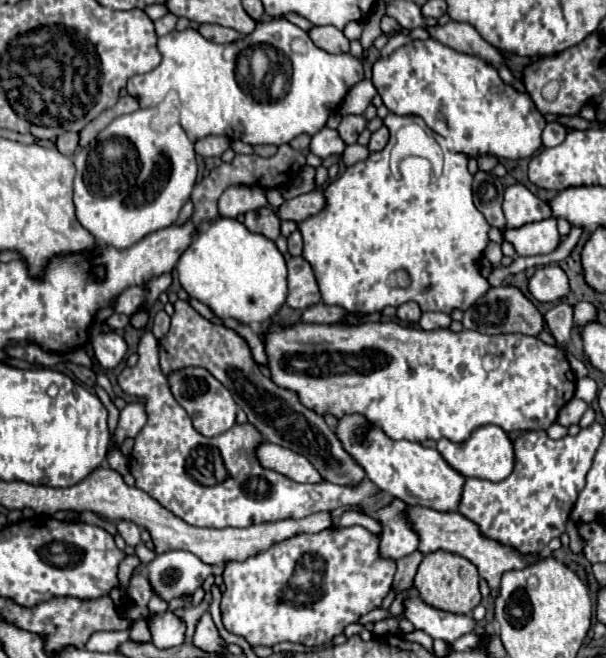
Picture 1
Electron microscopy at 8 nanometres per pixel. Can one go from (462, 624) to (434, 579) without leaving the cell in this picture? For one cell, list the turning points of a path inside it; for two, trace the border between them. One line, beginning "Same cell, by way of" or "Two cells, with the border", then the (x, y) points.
Two cells, with the border (415, 592), (418, 593), (419, 598), (423, 599), (423, 602), (433, 606), (433, 608), (452, 612), (453, 614), (471, 614)

